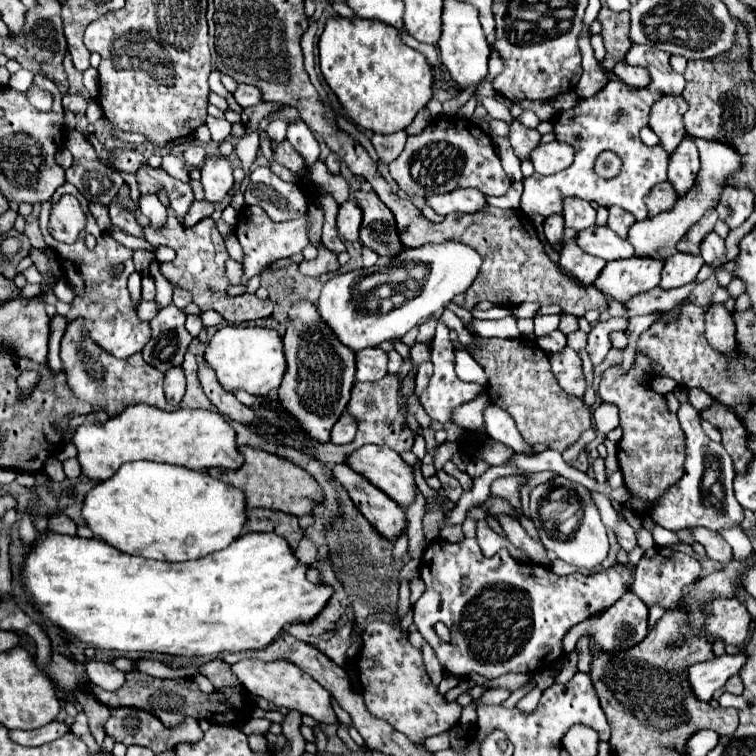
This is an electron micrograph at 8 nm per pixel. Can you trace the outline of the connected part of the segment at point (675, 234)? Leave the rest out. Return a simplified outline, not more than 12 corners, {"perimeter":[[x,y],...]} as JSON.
{"perimeter":[[686,135],[700,150],[696,184],[672,210],[630,228],[636,256],[670,258],[718,204],[740,154]]}

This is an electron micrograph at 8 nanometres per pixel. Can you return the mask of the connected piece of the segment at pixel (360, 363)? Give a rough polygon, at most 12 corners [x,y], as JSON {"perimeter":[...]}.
{"perimeter":[[356,352],[356,380],[376,382],[386,376],[386,352]]}

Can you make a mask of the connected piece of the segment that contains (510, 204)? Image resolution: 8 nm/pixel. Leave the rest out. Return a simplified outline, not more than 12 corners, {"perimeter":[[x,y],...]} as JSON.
{"perimeter":[[522,181],[513,182],[504,196],[486,196],[490,206],[518,209]]}

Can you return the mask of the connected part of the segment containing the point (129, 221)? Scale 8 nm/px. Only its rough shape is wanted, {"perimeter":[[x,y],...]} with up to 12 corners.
{"perimeter":[[110,204],[110,218],[116,228],[142,238],[134,214]]}

